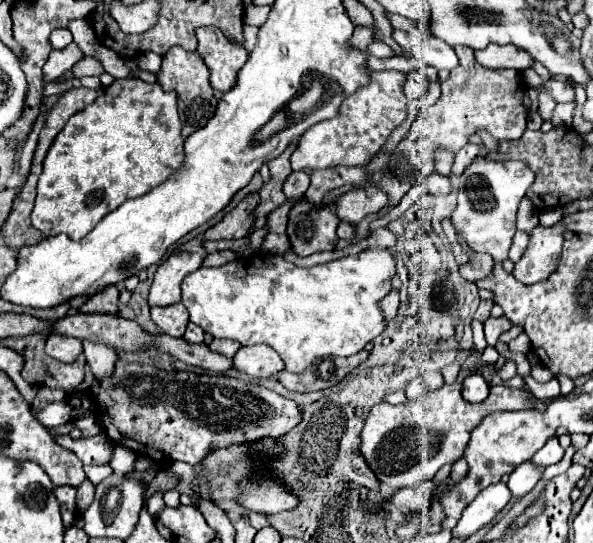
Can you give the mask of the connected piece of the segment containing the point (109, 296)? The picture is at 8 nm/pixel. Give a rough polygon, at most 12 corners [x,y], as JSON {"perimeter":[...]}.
{"perimeter":[[118,286],[96,292],[78,310],[86,314],[116,312]]}

